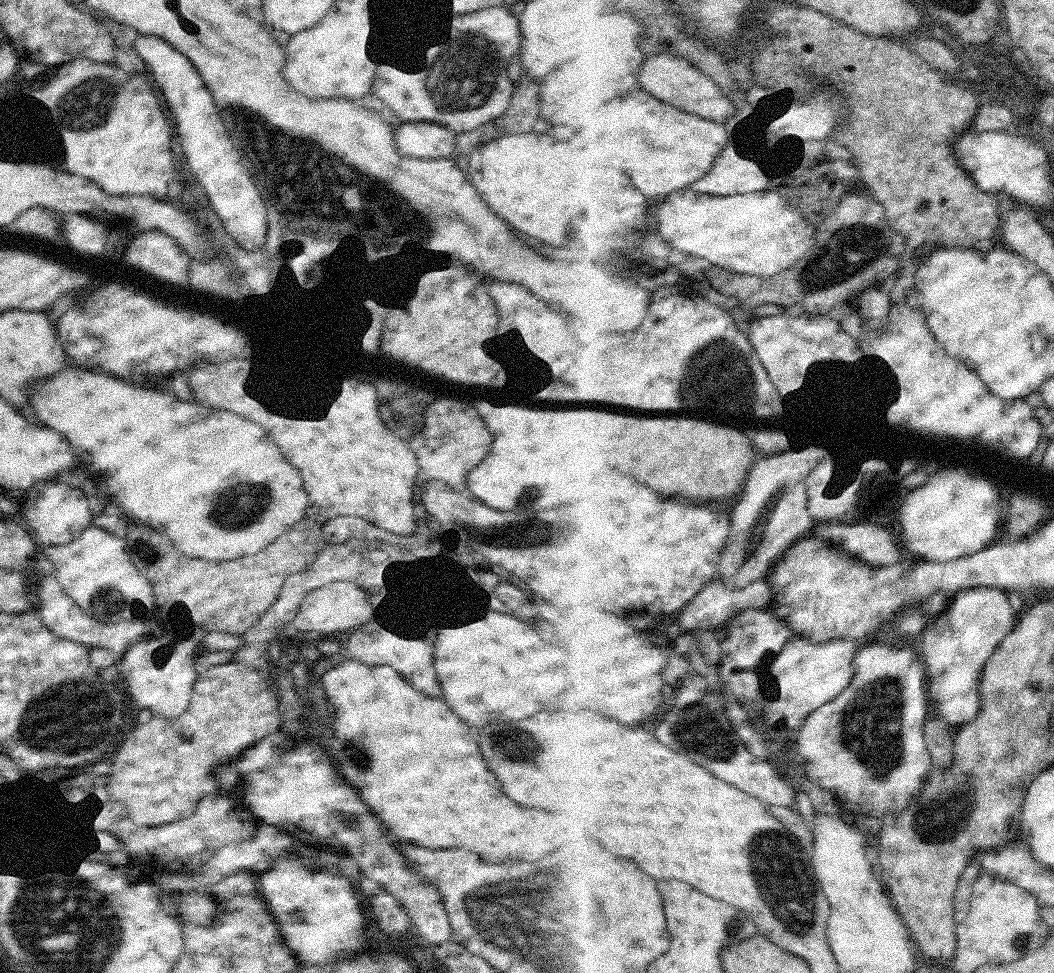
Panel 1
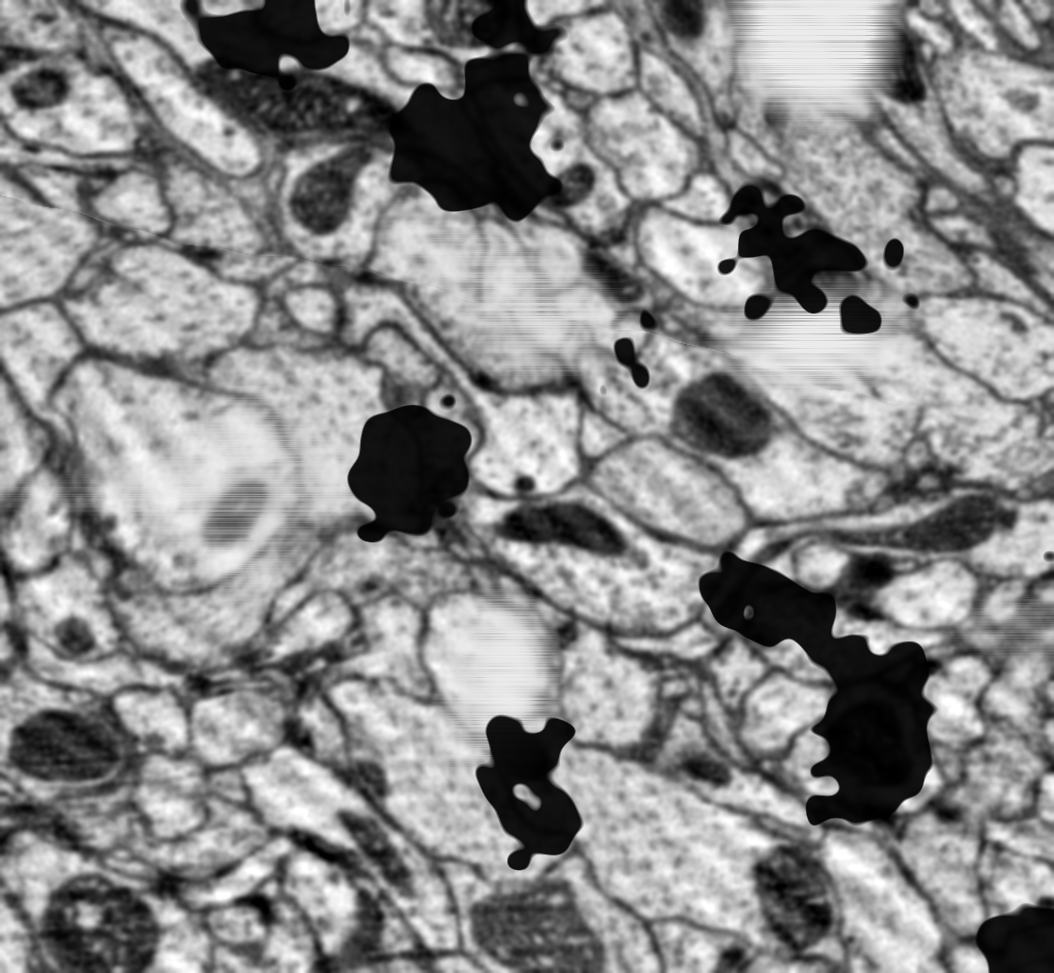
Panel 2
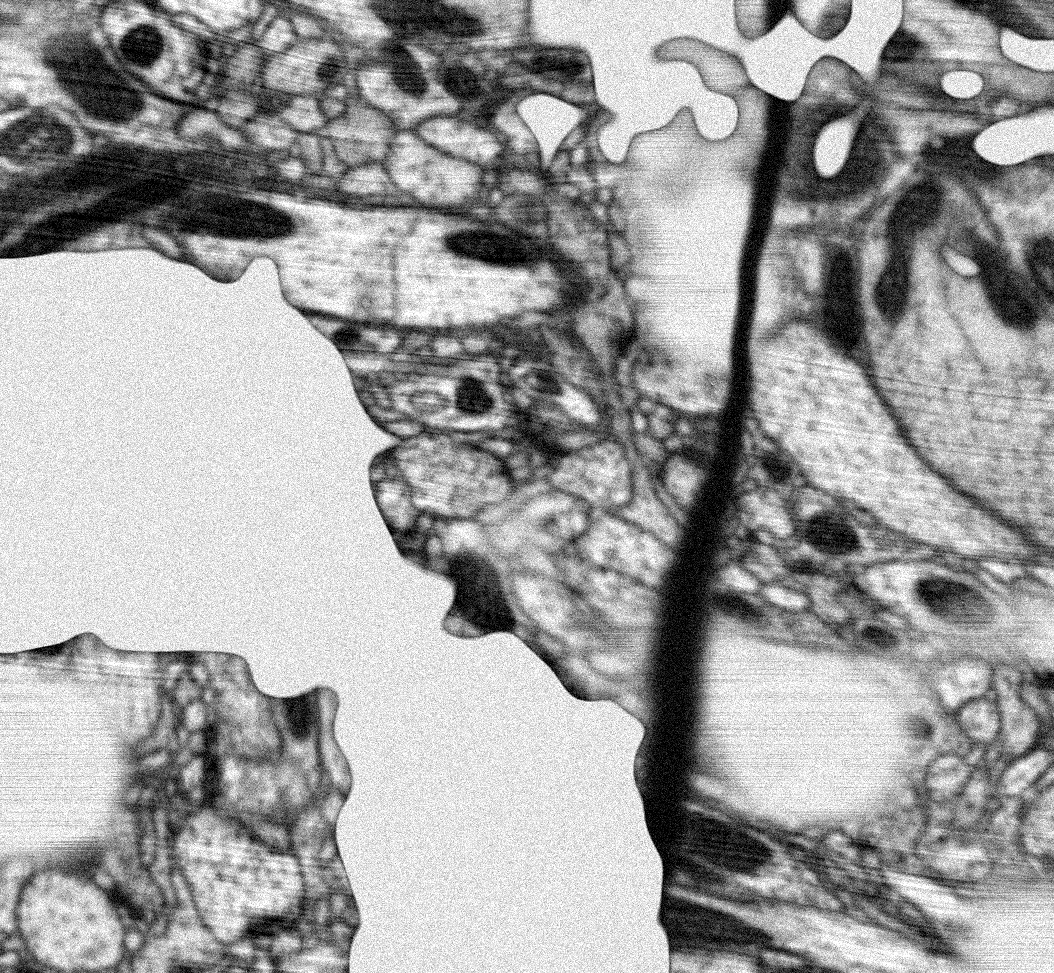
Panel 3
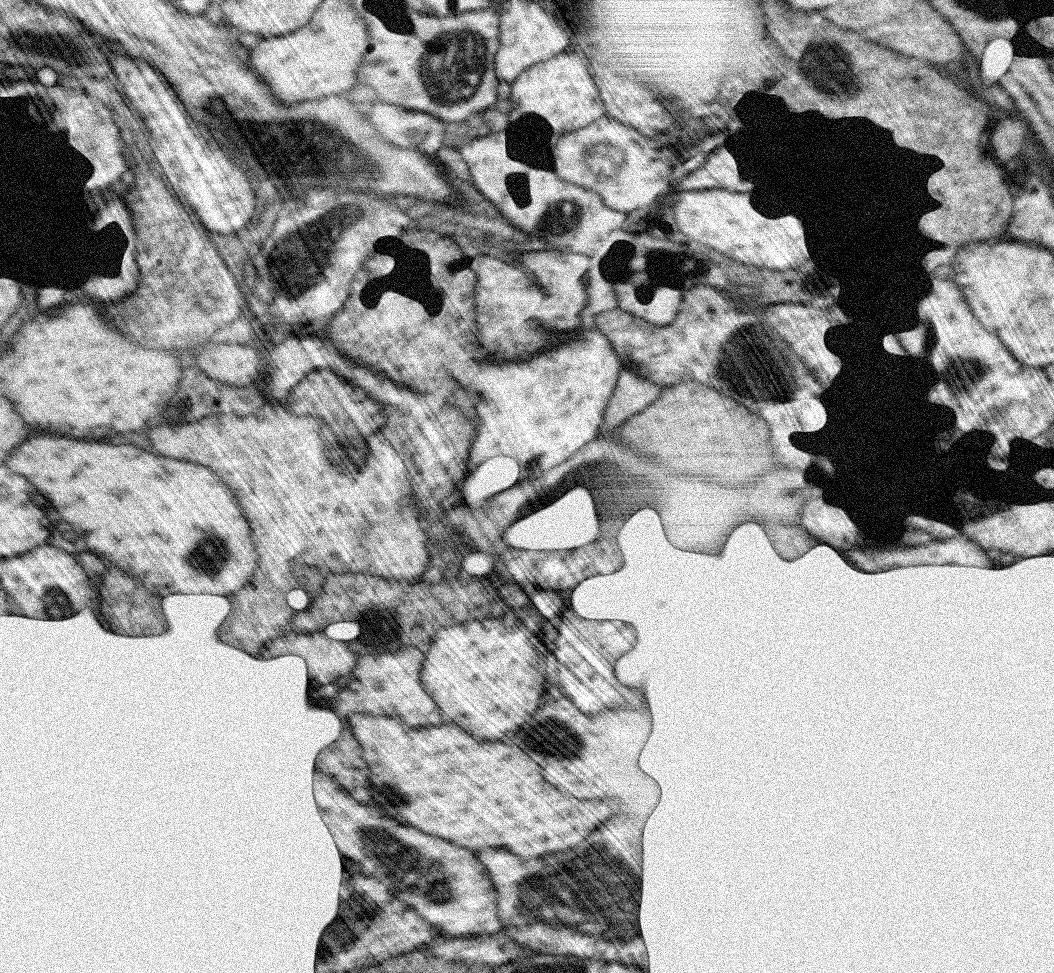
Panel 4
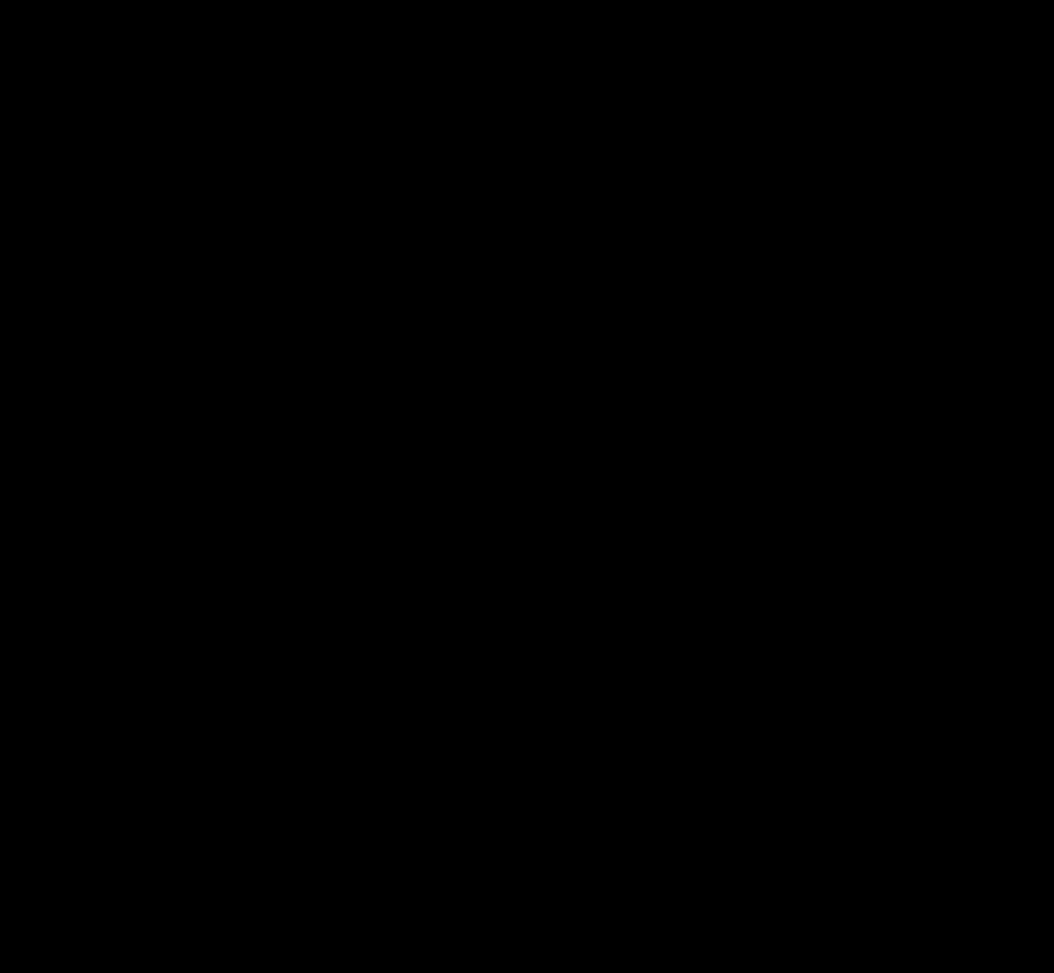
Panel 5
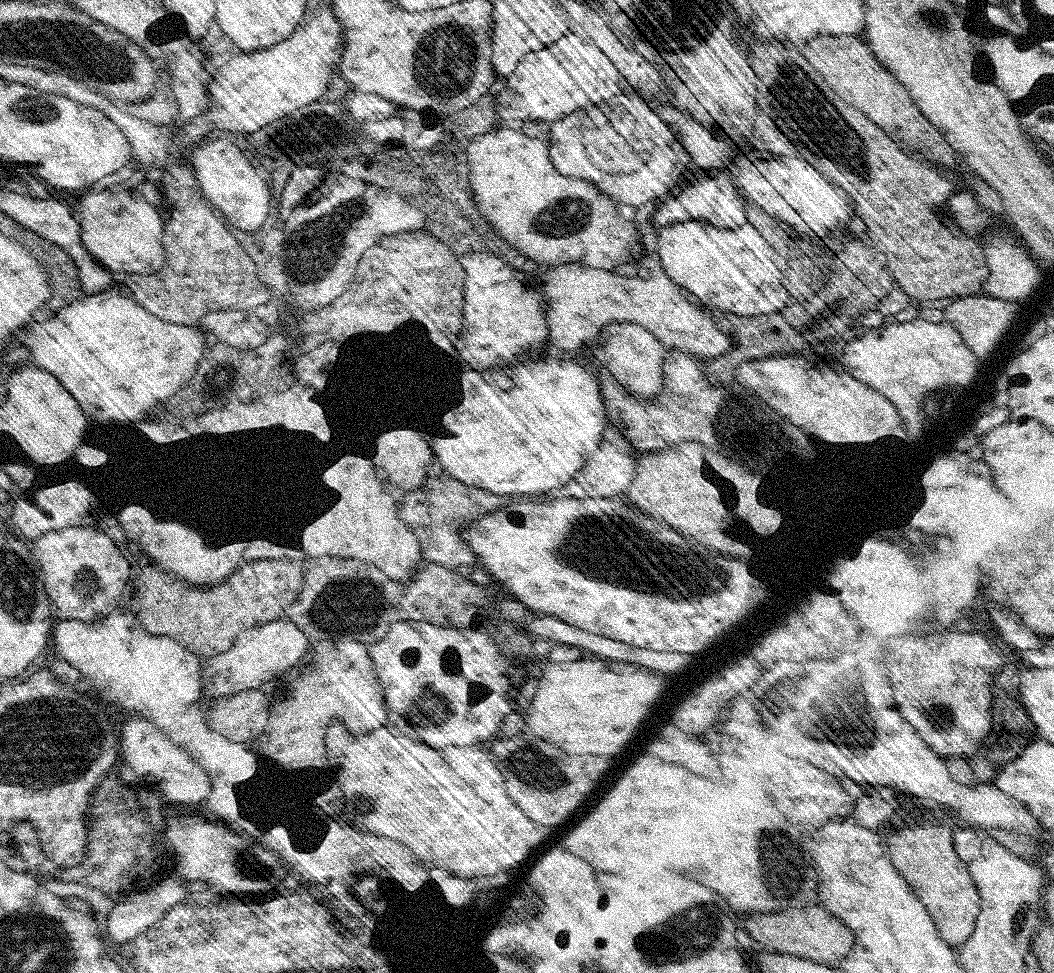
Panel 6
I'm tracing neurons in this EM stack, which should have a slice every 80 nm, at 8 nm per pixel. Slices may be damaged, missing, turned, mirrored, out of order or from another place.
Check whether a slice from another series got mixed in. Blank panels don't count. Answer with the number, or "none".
3

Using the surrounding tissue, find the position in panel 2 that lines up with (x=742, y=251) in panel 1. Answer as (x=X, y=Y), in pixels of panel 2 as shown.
(x=711, y=282)

